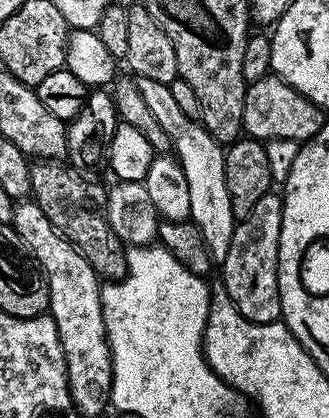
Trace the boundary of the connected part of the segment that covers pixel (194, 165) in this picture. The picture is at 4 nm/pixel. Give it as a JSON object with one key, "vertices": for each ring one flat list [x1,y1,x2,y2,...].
{"vertices":[[149,79,147,91,149,91,147,107,155,115,162,134,167,139,169,137,174,149,172,152,183,167,183,175,186,176,189,190,190,220,199,227,214,264,224,264,237,222,226,187,224,148,216,141,213,134,207,132,204,124,180,110,179,103,176,103,167,85]]}

